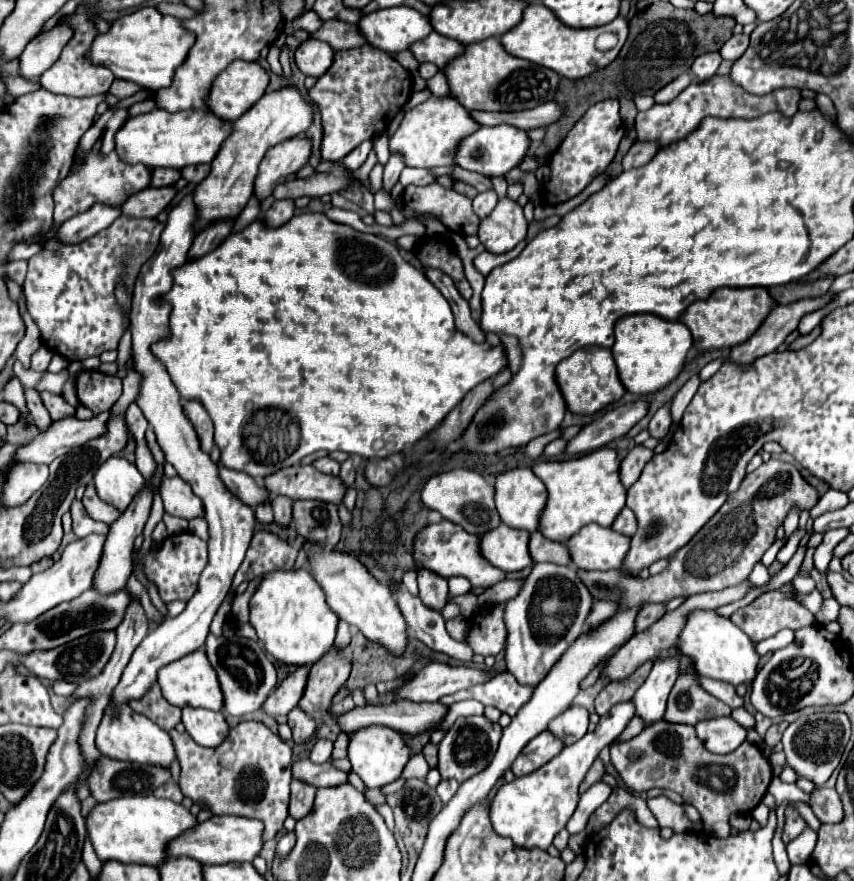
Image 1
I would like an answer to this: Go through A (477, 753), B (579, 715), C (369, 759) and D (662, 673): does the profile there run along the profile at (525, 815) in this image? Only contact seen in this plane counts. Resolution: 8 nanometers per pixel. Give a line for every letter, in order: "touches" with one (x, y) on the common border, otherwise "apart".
A: apart
B: touches (577, 739)
C: apart
D: touches (634, 707)

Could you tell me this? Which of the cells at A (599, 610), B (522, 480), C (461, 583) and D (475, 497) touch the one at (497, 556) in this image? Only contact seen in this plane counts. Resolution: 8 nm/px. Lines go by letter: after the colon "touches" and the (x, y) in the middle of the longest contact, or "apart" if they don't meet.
A: apart
B: touches (516, 527)
C: apart
D: touches (490, 529)

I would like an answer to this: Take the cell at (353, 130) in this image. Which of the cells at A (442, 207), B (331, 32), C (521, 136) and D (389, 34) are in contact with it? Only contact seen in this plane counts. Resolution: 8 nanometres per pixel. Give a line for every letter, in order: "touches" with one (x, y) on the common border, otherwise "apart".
A: apart
B: touches (350, 48)
C: apart
D: touches (376, 46)

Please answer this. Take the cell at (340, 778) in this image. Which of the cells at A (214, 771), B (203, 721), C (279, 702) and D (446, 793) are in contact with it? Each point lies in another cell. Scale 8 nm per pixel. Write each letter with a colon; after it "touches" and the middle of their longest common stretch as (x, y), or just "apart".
A: touches (291, 768)
B: apart
C: apart
D: apart

